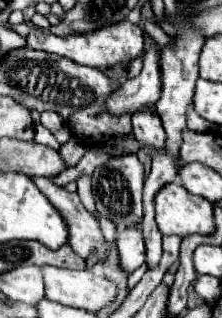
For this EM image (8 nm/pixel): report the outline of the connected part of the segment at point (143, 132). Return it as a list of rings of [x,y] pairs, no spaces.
[[[141,109],[133,113],[133,135],[139,145],[149,147],[149,151],[165,151],[165,129],[161,125],[161,119],[151,115],[151,111]]]

